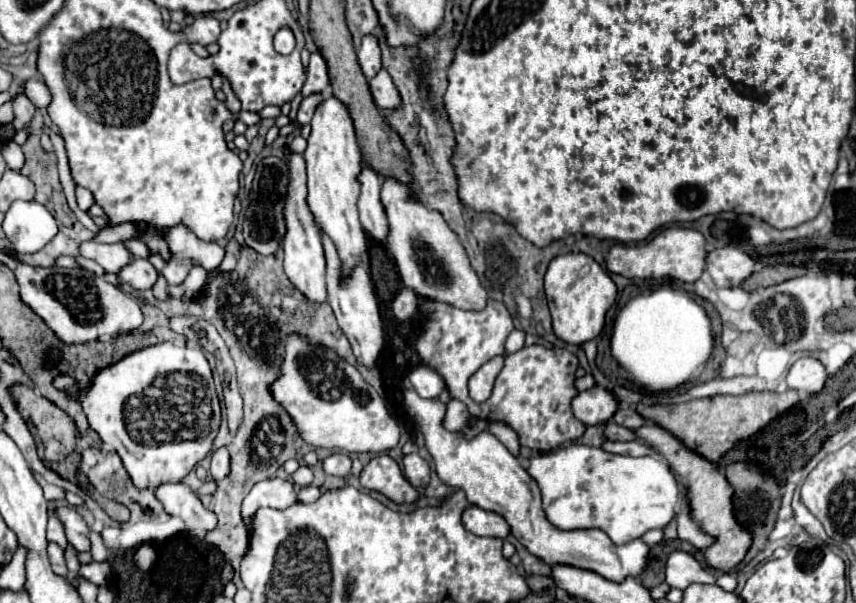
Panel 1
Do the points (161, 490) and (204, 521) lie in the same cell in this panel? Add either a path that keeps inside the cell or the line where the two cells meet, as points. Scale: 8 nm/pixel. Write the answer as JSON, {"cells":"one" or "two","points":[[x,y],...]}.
{"cells":"one","points":[[197,508]]}

